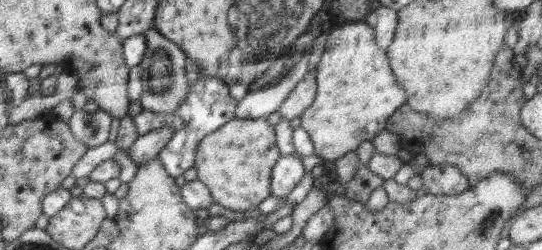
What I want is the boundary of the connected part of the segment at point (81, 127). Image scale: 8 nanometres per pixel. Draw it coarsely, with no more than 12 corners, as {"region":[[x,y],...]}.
{"region":[[74,112],[67,124],[89,148],[108,142],[113,116]]}

